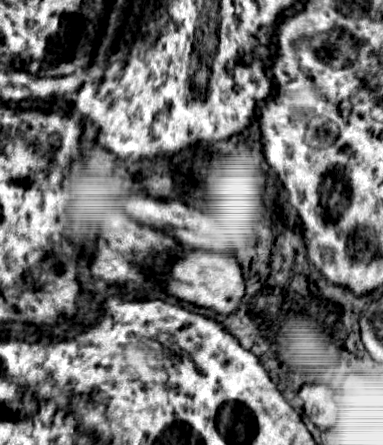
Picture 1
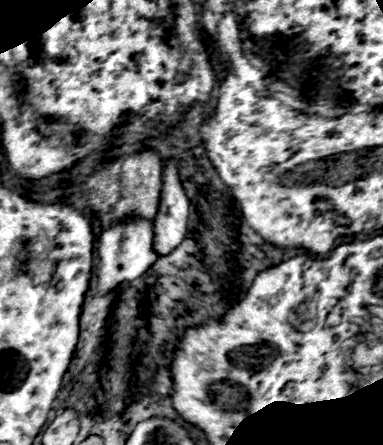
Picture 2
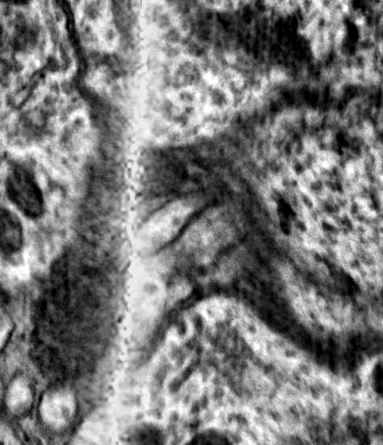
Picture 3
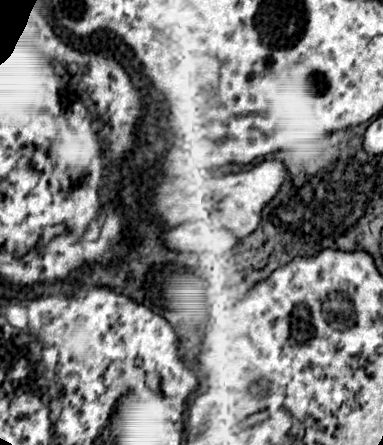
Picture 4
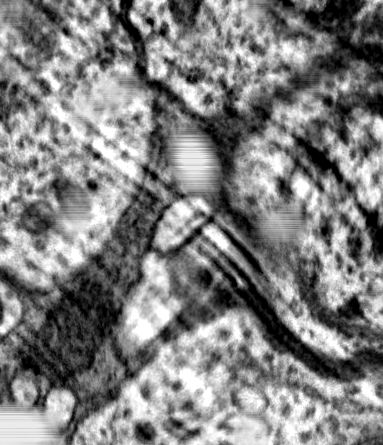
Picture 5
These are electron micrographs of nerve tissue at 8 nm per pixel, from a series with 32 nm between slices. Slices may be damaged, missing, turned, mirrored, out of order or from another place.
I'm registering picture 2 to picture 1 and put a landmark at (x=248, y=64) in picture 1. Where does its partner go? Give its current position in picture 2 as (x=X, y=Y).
(x=336, y=225)

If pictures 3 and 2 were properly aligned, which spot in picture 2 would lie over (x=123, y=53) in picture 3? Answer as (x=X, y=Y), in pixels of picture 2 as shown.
(x=333, y=189)

